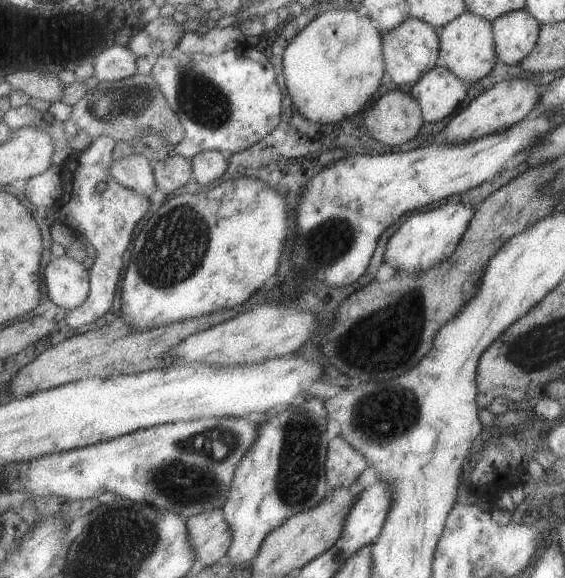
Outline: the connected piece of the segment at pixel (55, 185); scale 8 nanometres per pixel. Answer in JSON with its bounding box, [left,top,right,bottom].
[26,165,64,208]

